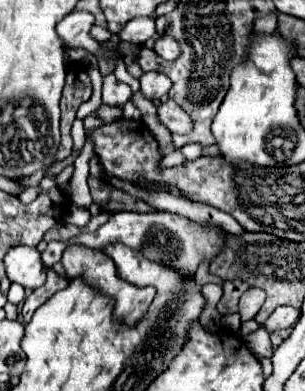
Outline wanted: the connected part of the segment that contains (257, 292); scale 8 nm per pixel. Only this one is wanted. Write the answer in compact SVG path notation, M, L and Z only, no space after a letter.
M249 288L247 292L243 292L241 300L239 300L239 314L241 314L241 320L251 320L259 308L263 306L265 302L265 292L261 288Z

